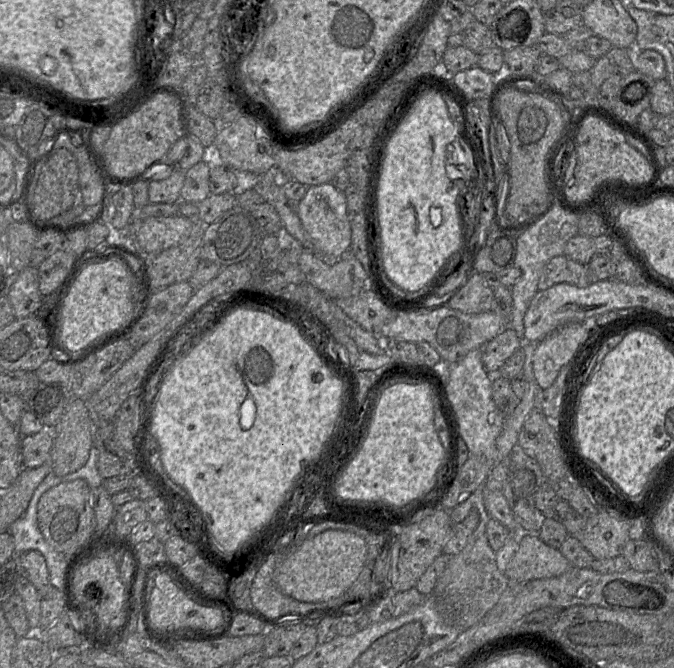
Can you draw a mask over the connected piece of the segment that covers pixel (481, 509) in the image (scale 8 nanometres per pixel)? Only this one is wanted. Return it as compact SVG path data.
M484 489L472 492L465 496L456 507L449 510L453 524L461 523L472 511L477 511L479 523L468 537L464 549L458 554L450 556L444 572L438 578L430 595L445 623L460 631L476 625L494 607L510 586L510 581L505 573L498 569L495 552L491 549L487 540L486 525L490 516L484 505L484 492Z

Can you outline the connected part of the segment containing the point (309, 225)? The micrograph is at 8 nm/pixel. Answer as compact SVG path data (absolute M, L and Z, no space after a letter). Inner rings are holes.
M330 182L307 188L304 197L297 203L297 212L305 231L313 241L313 251L328 261L336 261L348 254L351 244L351 215L343 191L336 189Z

